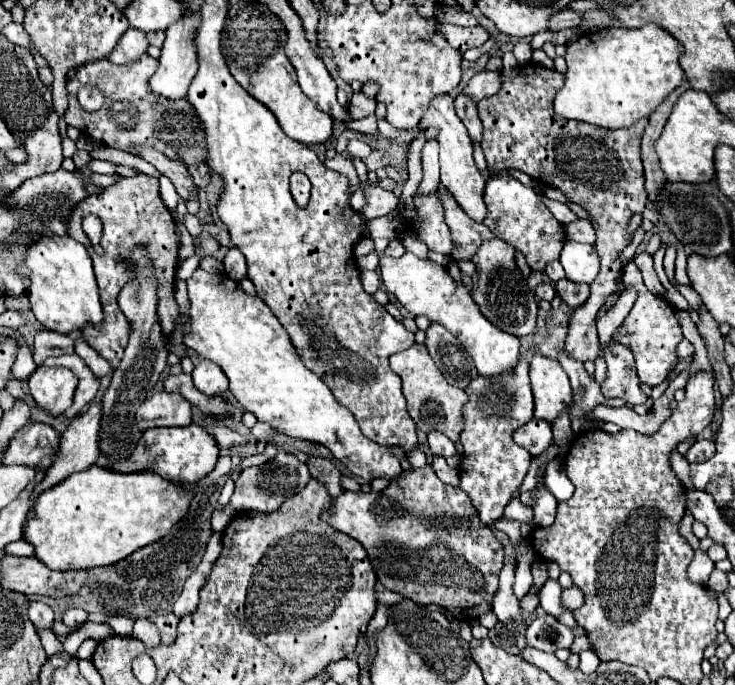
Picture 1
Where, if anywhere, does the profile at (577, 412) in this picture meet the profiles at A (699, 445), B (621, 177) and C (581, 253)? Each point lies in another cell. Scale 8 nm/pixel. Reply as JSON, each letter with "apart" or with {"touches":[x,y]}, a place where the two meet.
{"A":"apart","B":{"touches":[571,355]},"C":"apart"}

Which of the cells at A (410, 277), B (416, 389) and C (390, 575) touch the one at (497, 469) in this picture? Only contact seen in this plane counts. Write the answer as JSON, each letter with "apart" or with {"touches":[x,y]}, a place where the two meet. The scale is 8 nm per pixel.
{"A":{"touches":[501,373]},"B":{"touches":[462,413]},"C":{"touches":[473,506]}}

